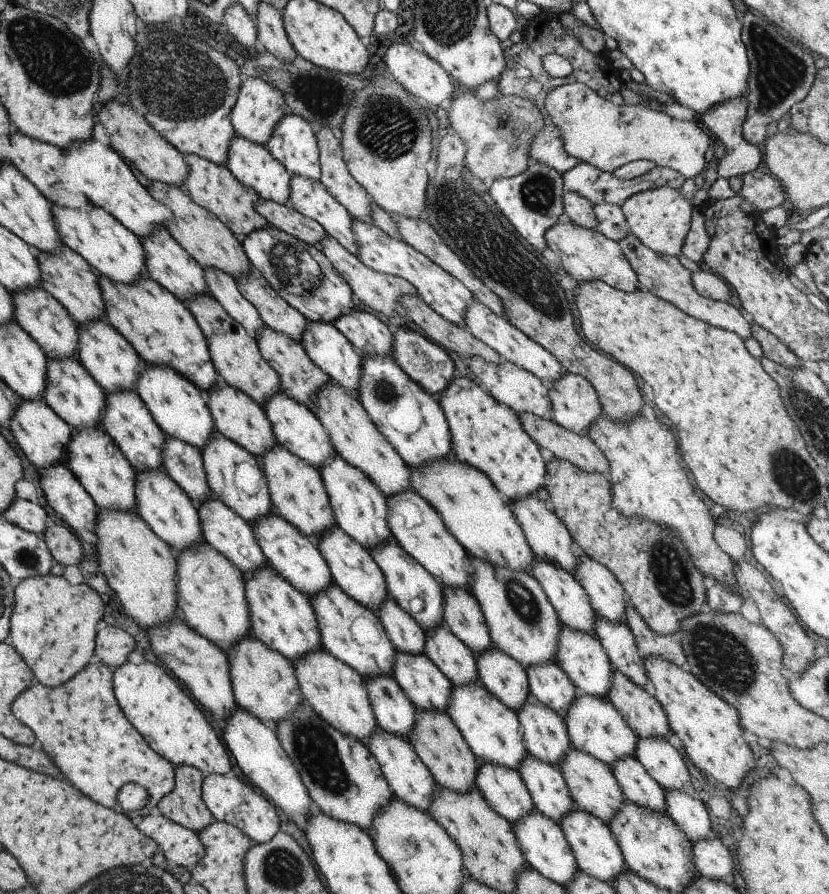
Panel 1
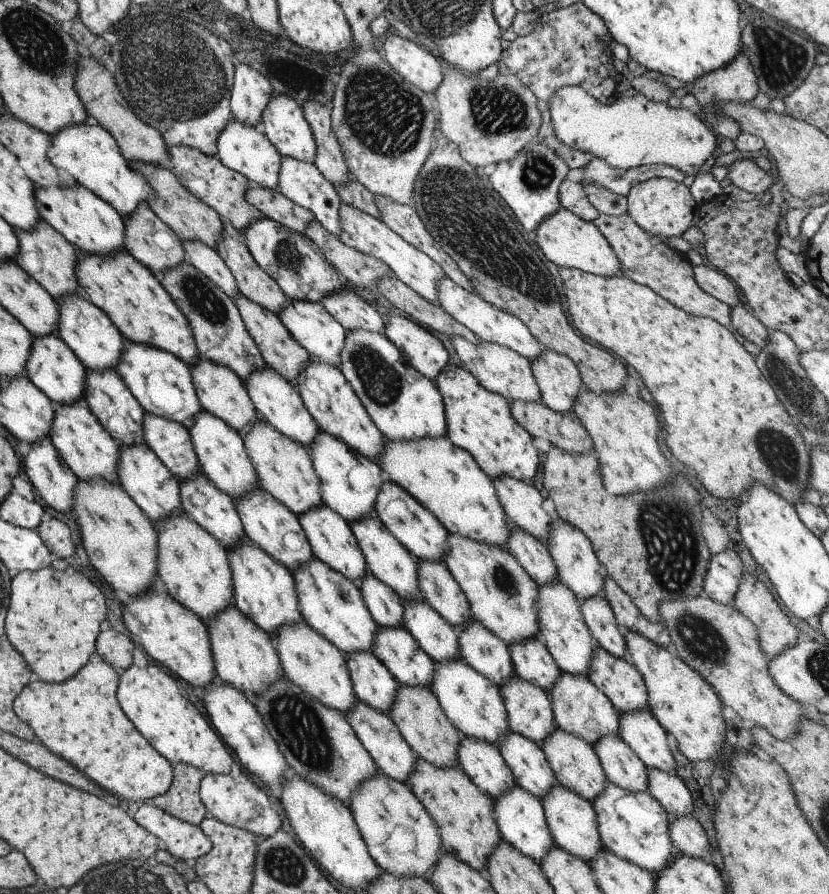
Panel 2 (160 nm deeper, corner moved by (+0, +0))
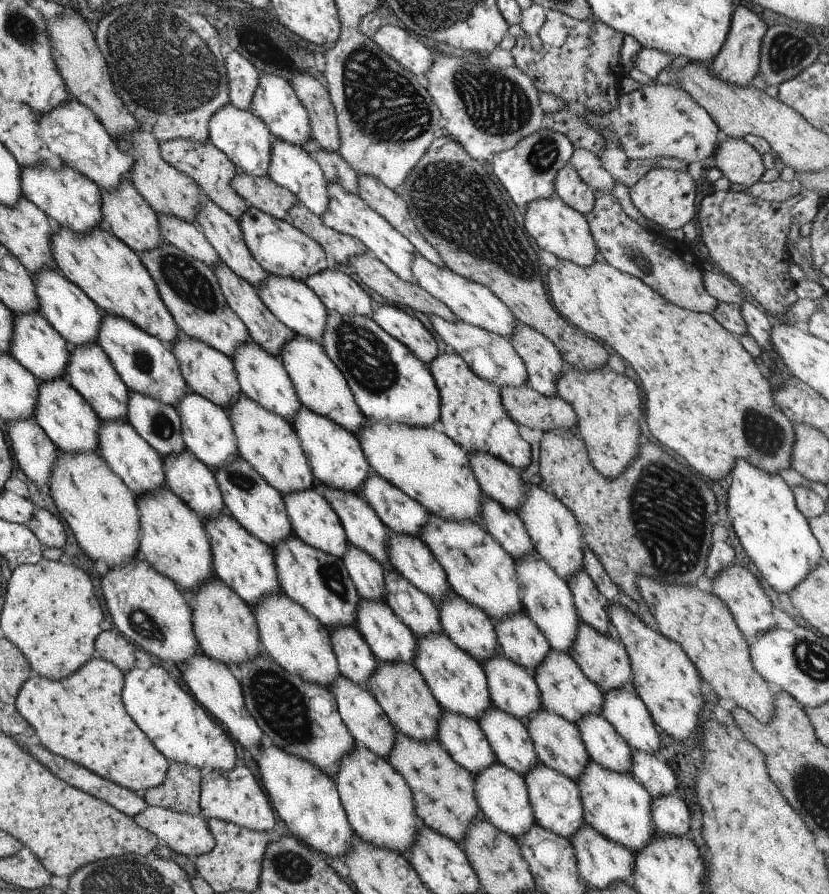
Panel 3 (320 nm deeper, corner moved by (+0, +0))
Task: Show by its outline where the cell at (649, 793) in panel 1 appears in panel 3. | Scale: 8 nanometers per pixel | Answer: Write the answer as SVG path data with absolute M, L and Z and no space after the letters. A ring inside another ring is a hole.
M587 714L576 726L590 760L611 772L630 774L631 749L601 715Z

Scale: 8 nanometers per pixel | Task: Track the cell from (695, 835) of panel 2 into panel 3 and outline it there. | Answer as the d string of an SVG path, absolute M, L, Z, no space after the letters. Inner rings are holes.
M677 794L652 798L651 820L657 834L685 838L689 831L689 812Z

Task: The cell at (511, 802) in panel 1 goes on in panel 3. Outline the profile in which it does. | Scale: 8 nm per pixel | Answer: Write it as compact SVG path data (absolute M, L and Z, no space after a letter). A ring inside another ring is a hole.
M442 710L437 739L438 745L453 762L473 777L496 761L483 732L469 718Z

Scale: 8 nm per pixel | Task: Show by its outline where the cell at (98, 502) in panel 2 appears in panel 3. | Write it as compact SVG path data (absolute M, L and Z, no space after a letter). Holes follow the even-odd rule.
M57 451L57 462L51 468L49 478L49 493L53 504L67 526L71 529L77 545L84 556L91 561L97 560L107 568L117 568L127 564L131 558L139 555L139 512L134 495L127 489L127 486L117 478L97 452L91 454L63 454Z

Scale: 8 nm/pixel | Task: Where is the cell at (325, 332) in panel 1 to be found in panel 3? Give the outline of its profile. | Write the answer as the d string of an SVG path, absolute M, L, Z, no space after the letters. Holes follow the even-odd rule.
M268 274L265 282L261 282L259 288L255 290L263 305L269 310L270 314L273 314L274 318L277 318L278 322L287 326L289 330L294 332L294 335L321 344L325 320L327 320L327 310L319 301L319 298L302 281Z

